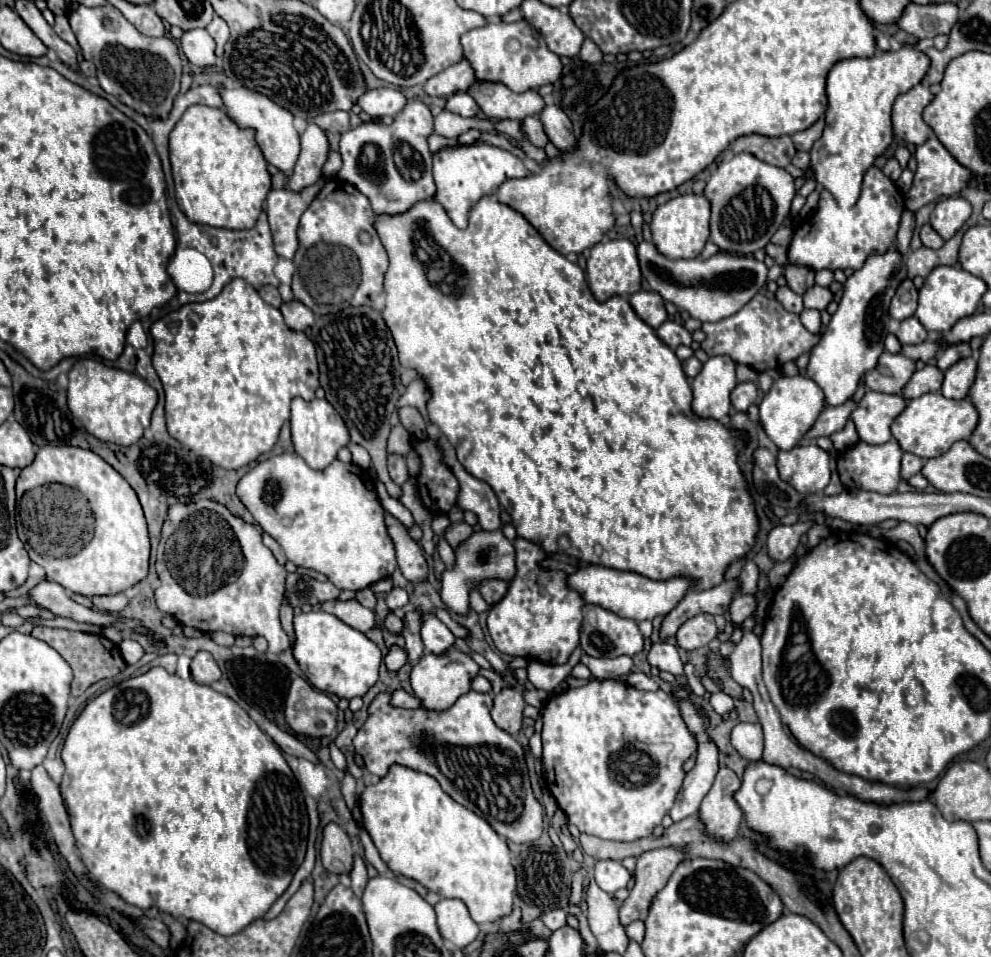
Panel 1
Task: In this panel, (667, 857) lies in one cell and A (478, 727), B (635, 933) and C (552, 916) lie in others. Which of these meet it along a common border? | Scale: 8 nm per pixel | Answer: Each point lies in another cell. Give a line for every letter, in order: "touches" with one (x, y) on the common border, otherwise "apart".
A: apart
B: touches (633, 921)
C: apart

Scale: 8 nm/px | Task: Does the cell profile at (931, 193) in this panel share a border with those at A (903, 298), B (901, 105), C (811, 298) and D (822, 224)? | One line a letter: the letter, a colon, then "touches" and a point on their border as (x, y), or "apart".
A: apart
B: touches (925, 141)
C: apart
D: touches (904, 201)

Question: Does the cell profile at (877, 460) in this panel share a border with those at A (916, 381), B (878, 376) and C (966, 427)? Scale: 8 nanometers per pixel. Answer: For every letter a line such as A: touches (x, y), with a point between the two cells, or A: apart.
A: apart
B: apart
C: touches (898, 443)

